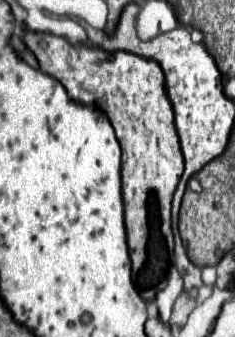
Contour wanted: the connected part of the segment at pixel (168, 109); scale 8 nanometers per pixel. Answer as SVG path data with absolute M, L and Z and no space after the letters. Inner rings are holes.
M26 33L24 43L36 55L40 69L56 77L72 99L96 105L112 121L122 147L122 197L132 281L144 301L150 303L168 283L168 271L174 259L170 201L184 171L174 111L164 87L164 73L152 59L126 51L106 53L98 47L70 45L64 37L48 33Z

